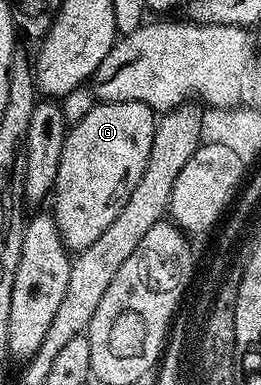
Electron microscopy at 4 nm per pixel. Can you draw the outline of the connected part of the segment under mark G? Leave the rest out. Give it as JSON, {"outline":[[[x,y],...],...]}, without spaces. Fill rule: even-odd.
{"outline":[[[138,101],[97,102],[96,107],[90,109],[90,113],[86,113],[86,117],[82,117],[82,121],[69,126],[66,145],[62,145],[62,161],[58,161],[58,177],[56,178],[56,186],[54,188],[54,200],[56,199],[54,218],[60,230],[64,246],[68,248],[69,252],[79,253],[90,245],[94,245],[94,241],[98,241],[98,237],[102,237],[102,233],[106,233],[108,226],[114,222],[114,217],[118,217],[118,213],[122,213],[122,205],[126,205],[126,201],[130,201],[130,193],[134,193],[134,185],[138,185],[138,181],[142,177],[142,169],[146,169],[146,161],[150,157],[150,149],[152,148],[154,133],[156,132],[156,120],[157,116],[152,108],[145,103],[139,103]]]}

